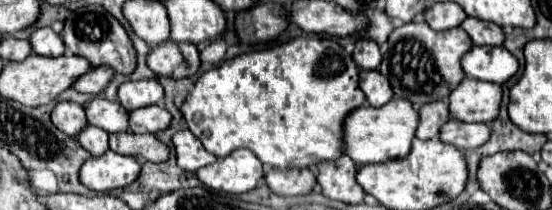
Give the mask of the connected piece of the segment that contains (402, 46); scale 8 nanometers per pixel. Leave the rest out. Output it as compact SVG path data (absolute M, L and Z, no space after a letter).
M410 22L410 24L396 28L388 36L388 52L382 56L382 64L378 66L378 70L390 80L390 86L398 98L410 100L412 104L436 102L436 100L446 98L450 94L450 90L454 90L454 86L458 86L458 80L464 78L460 58L462 58L462 54L466 54L466 50L470 50L470 46L472 46L470 36L462 28L450 28L450 30L436 32L426 22Z

